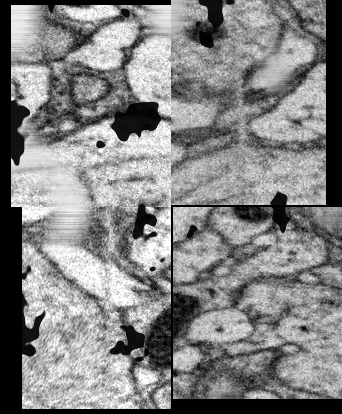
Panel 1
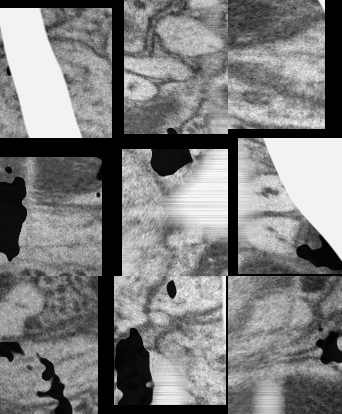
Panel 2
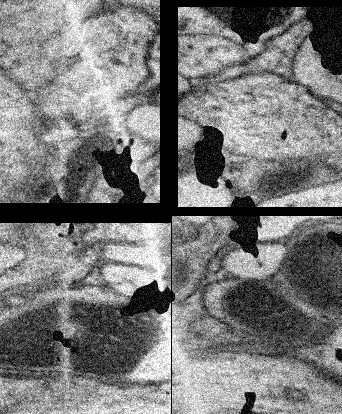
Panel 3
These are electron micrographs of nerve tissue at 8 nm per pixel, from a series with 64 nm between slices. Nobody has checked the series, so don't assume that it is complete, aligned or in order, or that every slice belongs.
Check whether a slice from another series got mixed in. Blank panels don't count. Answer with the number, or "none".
none

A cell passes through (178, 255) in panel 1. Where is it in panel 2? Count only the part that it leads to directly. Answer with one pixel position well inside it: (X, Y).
(183, 295)

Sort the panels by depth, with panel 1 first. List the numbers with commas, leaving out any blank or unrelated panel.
1, 2, 3

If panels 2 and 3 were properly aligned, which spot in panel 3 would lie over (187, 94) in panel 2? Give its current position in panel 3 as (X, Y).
(188, 267)

